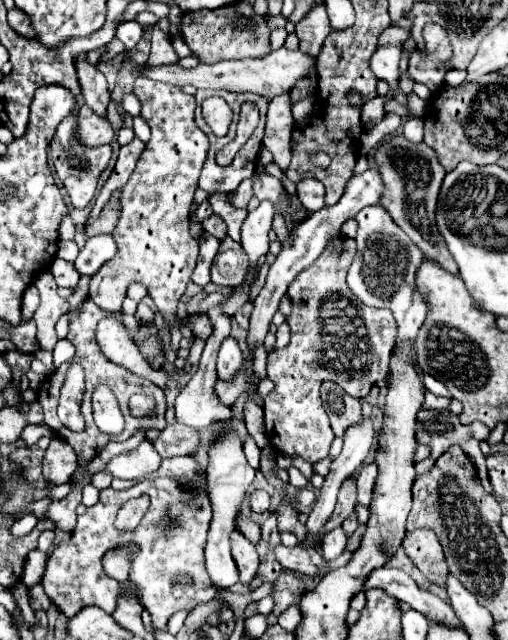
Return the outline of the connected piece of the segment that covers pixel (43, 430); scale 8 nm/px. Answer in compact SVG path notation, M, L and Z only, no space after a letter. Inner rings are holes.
M26 425L24 431L22 431L22 435L20 435L20 439L24 441L26 447L32 447L32 445L36 445L38 439L44 437L44 435L55 437L56 433L54 433L47 425Z

